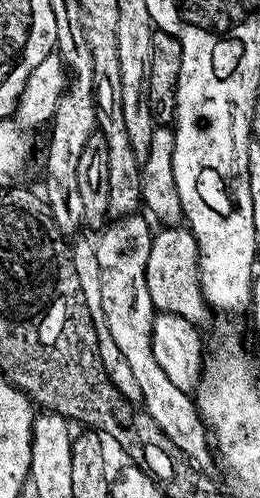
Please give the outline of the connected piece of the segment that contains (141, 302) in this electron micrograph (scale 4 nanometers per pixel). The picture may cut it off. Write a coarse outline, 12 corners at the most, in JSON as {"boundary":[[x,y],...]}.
{"boundary":[[146,216],[94,242],[101,307],[142,408],[188,461],[213,445],[190,392],[153,357]]}

